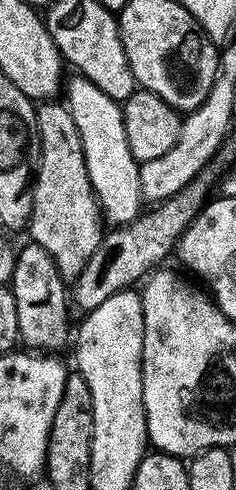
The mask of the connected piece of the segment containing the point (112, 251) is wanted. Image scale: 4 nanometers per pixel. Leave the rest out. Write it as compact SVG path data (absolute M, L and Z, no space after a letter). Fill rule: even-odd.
M200 179L193 181L169 201L161 201L149 208L152 209L149 213L148 210L141 212L136 220L105 232L94 255L90 255L86 267L82 267L70 289L71 304L75 308L77 305L81 314L94 311L94 307L98 307L98 303L103 303L105 299L110 299L110 295L135 286L136 280L139 282L145 275L151 274L163 262L160 260L175 250L176 242L186 231L188 224L206 204L202 182Z

